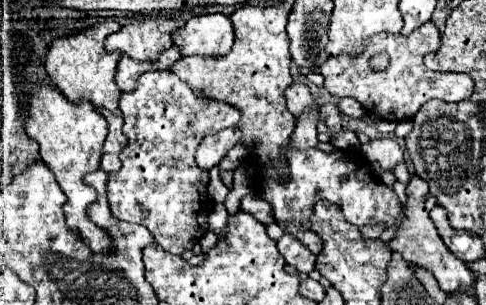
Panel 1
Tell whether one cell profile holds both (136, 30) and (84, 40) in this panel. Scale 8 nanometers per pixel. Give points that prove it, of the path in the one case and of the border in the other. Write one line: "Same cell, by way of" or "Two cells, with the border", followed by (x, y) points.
Two cells, with the border (122, 23), (119, 31), (111, 33), (106, 38), (104, 46), (107, 51), (121, 52), (123, 55)

